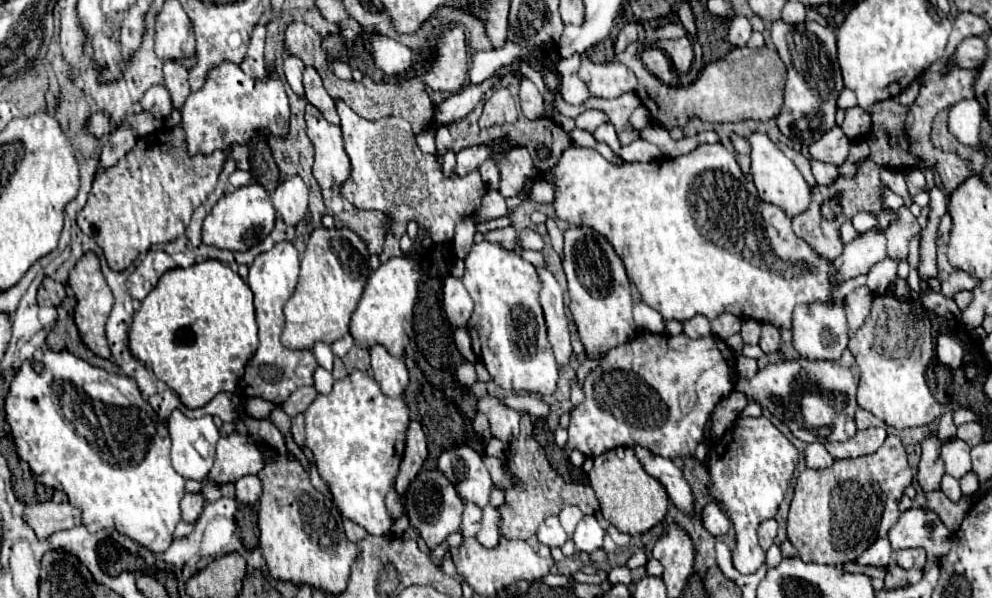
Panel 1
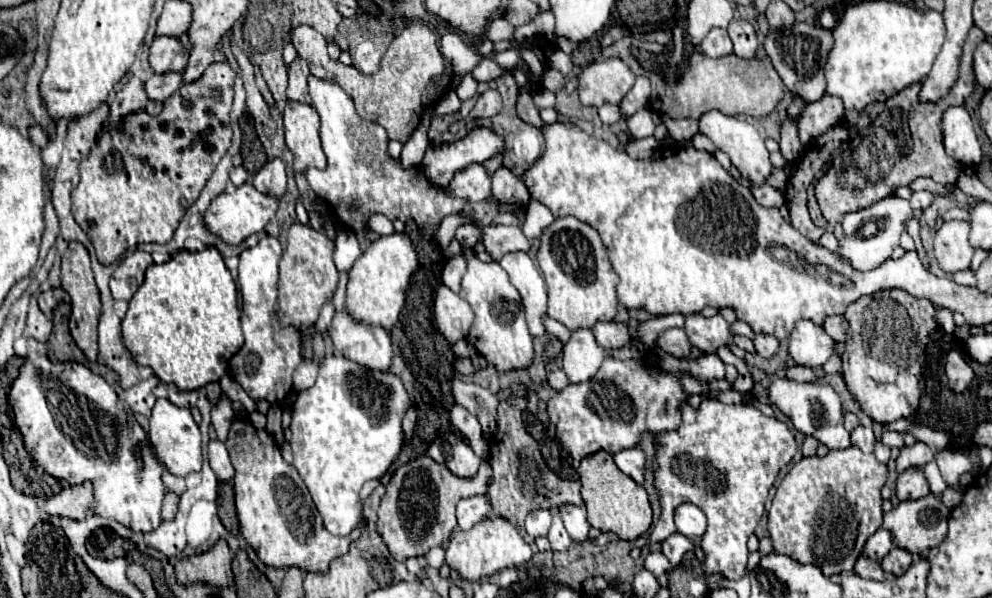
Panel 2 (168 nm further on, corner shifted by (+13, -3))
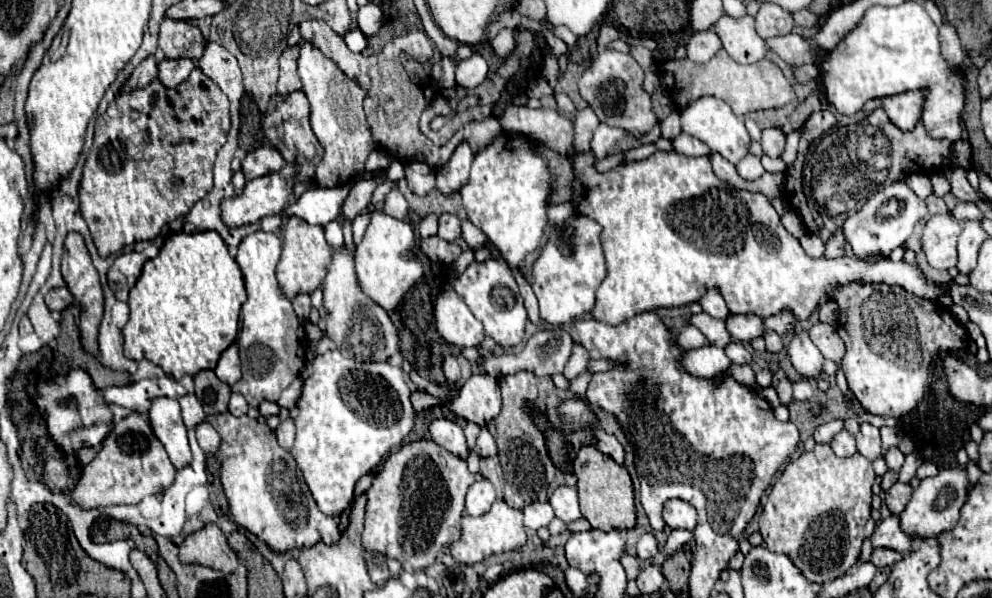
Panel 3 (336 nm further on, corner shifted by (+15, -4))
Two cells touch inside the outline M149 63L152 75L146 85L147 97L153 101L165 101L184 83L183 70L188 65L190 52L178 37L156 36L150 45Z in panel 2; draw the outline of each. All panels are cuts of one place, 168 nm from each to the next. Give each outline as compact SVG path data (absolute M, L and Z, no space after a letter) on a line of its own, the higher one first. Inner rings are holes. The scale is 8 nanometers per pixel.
M156 36L150 47L148 58L154 73L182 72L187 67L190 52L178 37Z
M183 72L152 73L146 85L147 97L153 101L165 101L184 83Z

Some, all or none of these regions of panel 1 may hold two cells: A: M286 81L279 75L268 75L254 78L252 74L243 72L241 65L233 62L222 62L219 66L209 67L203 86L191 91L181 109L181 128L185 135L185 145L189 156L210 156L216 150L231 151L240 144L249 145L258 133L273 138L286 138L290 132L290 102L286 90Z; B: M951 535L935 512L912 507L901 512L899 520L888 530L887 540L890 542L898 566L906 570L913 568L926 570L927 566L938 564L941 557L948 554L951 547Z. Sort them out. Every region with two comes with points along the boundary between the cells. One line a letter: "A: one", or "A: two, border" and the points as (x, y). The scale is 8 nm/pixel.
A: one
B: two, border (896, 554), (905, 547), (921, 547), (926, 552), (927, 565)

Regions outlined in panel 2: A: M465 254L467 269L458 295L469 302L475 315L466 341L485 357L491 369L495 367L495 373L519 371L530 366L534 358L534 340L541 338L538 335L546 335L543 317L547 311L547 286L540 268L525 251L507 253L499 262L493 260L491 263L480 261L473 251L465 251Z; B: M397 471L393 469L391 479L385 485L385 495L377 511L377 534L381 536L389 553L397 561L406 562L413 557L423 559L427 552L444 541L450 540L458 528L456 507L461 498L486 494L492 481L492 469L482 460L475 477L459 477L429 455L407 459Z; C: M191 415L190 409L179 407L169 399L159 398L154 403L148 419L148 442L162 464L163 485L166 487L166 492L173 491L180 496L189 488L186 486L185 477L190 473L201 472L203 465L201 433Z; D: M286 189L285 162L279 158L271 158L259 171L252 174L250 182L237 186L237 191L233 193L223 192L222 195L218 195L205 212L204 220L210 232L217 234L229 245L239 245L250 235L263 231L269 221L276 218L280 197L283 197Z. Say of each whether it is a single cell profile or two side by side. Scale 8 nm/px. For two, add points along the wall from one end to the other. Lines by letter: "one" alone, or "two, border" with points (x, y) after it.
A: two, border (498, 264), (502, 266), (507, 273), (508, 279), (519, 293), (528, 331), (535, 338)
B: one
C: two, border (162, 466), (171, 473), (184, 478)
D: two, border (251, 181), (259, 191), (279, 198)

